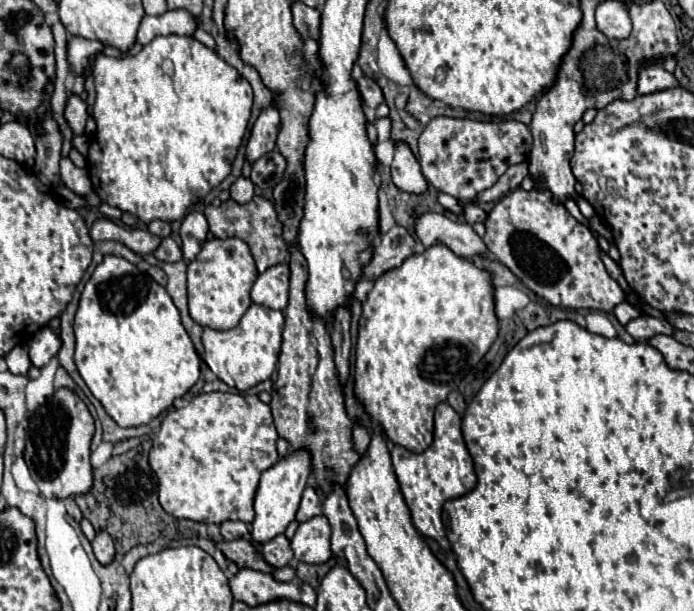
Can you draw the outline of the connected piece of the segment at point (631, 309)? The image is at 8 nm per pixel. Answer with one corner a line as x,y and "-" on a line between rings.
620,303
620,305
616,305
614,315
620,321
620,325
626,325
630,319
644,315
644,311
638,309
638,307
634,307
634,305
630,305
630,303

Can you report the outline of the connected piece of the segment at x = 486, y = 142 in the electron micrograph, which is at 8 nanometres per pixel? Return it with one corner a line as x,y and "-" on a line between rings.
434,117
418,139
418,161
428,183
432,183
438,191
468,203
474,201
478,193
490,189
510,165
526,161
530,147
532,133
528,125
520,121
510,119
500,123
484,123
472,119

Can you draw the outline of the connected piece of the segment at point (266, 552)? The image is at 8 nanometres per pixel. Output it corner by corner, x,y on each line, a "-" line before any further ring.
280,535
280,537
274,537
272,541
266,541
262,547
262,555
274,569
286,567
290,563
290,559
294,557
286,535

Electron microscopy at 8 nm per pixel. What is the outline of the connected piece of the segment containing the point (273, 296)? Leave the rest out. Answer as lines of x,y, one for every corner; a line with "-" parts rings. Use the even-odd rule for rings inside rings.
280,263
258,275
252,287
252,303
264,305
270,309
284,309
288,303
290,273
288,265

